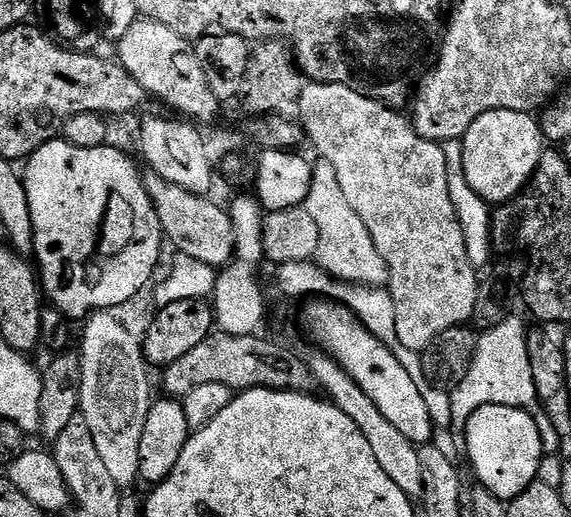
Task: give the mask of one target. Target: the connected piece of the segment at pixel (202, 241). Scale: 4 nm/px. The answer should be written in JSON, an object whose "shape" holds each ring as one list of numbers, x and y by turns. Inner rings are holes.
{"shape":[[147,171,143,173,143,186,157,213,163,228,164,238,175,248,176,254,184,253,189,259,212,267,231,264,234,255,233,223,226,208,214,205,210,196,190,193,188,189,177,187,161,175]]}

